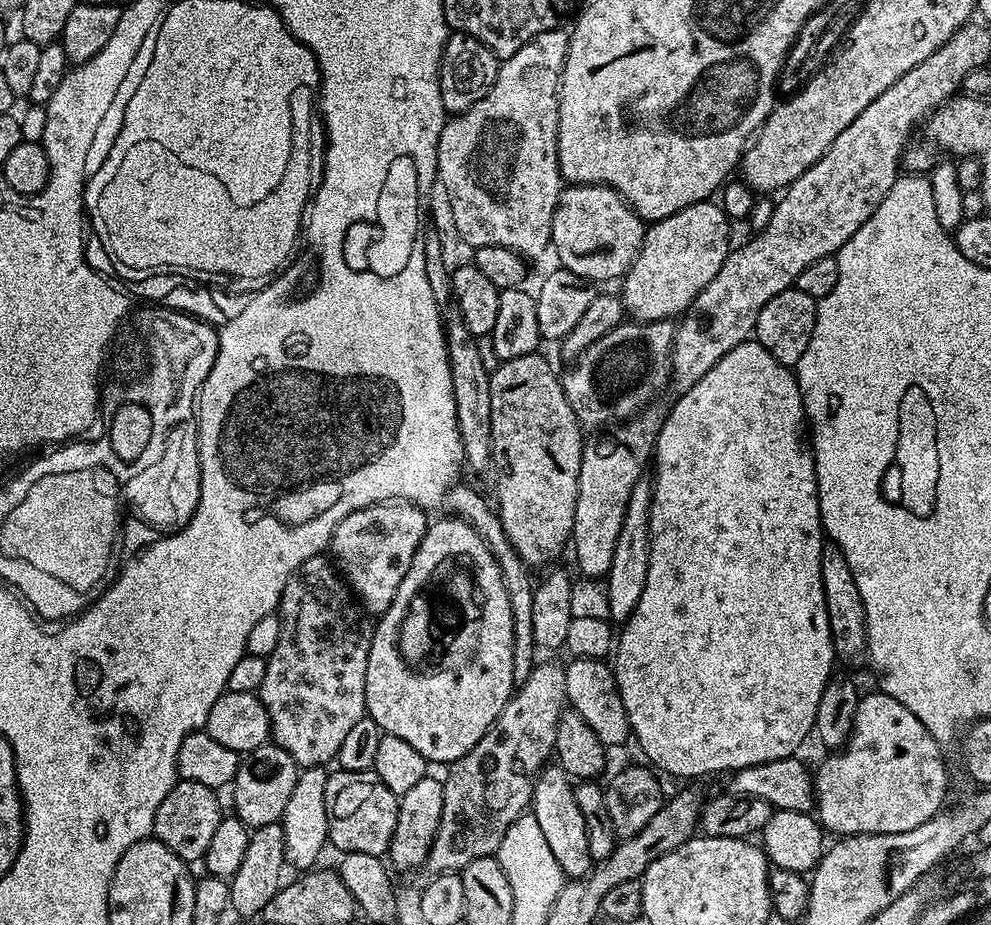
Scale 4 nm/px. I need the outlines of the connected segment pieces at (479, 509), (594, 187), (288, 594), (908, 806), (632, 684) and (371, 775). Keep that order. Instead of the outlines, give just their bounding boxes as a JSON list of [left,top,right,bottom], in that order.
[[446,482,536,623],[551,184,646,282],[258,554,374,769],[814,690,948,837],[614,338,837,776],[326,771,399,857]]

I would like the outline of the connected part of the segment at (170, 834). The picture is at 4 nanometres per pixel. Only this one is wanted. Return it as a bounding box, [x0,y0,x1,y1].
[152,779,222,862]

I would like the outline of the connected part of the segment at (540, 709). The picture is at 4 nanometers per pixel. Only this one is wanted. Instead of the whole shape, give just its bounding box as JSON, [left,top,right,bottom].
[427,663,568,874]

